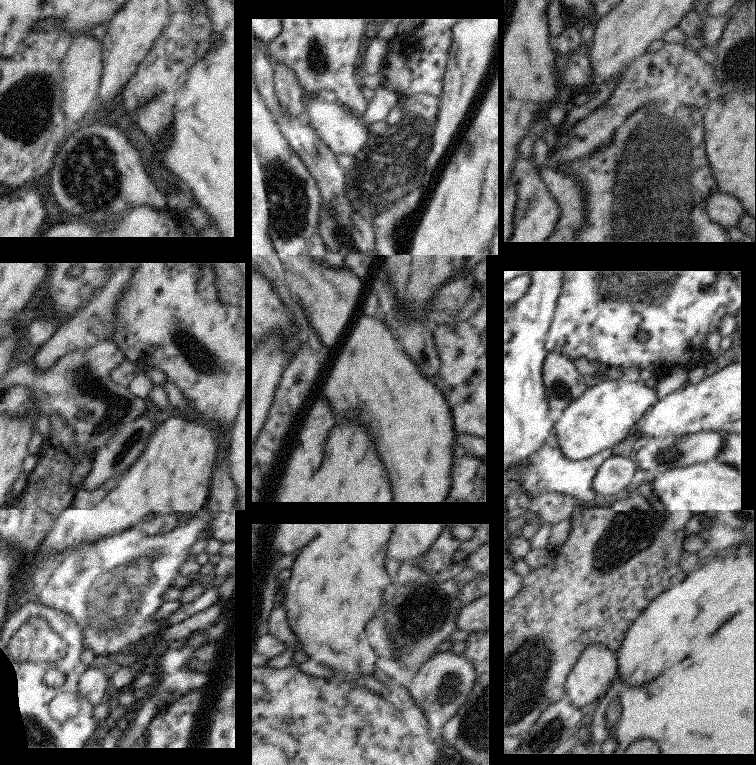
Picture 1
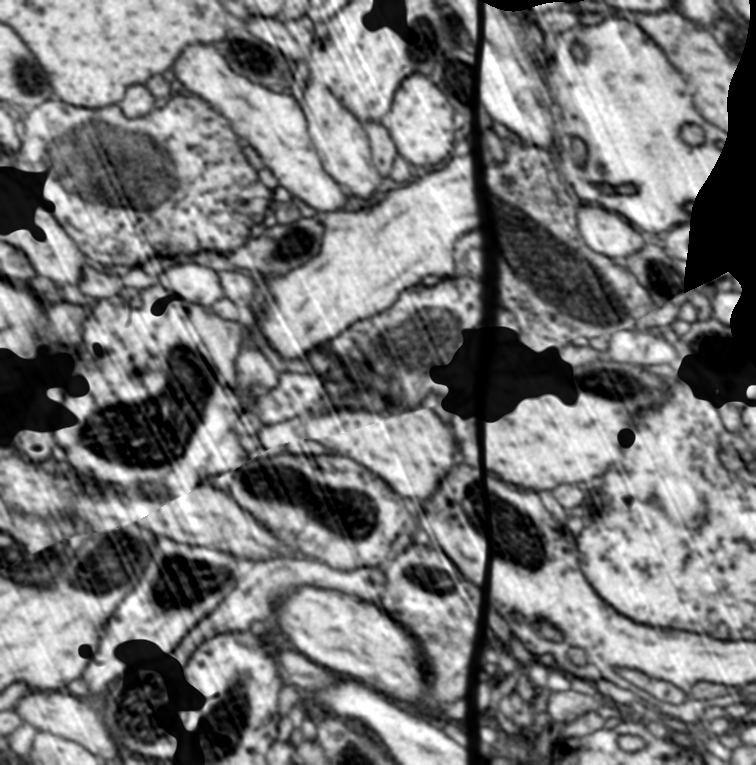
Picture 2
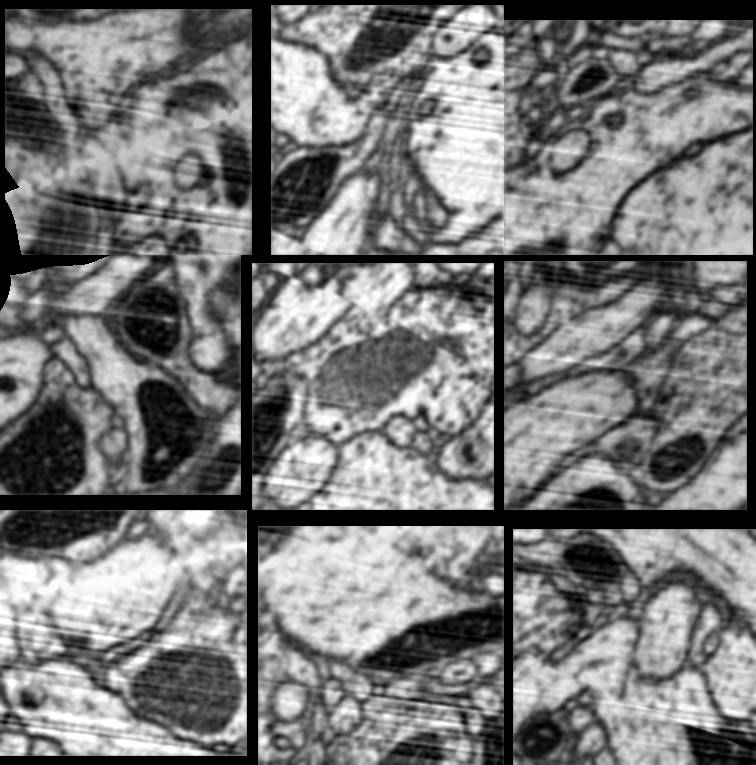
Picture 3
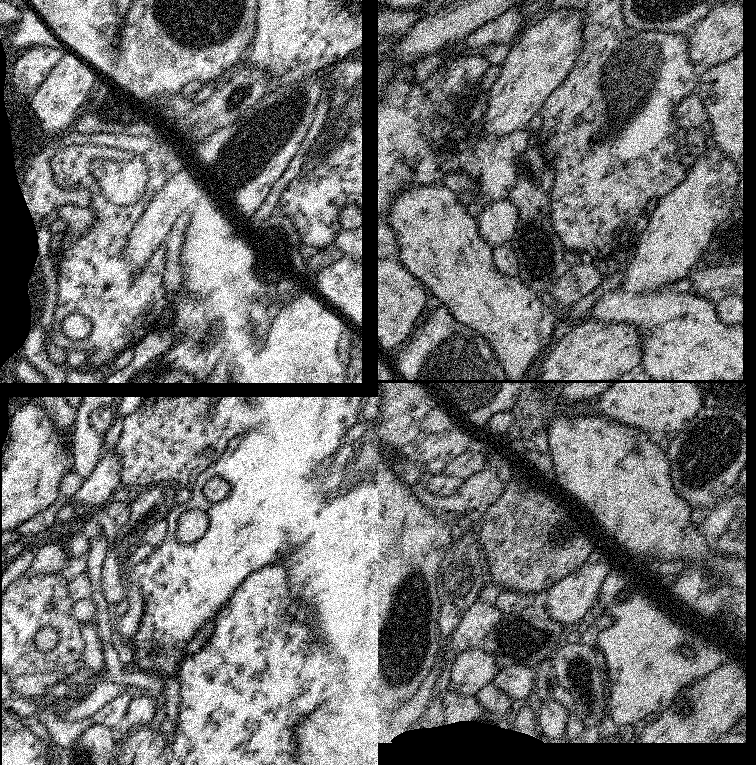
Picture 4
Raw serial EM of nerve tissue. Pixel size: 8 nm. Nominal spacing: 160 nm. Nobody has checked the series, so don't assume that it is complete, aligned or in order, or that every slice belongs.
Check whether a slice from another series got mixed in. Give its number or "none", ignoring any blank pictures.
none

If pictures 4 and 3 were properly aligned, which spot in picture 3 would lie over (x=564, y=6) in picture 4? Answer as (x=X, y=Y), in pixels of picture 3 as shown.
(x=286, y=298)

